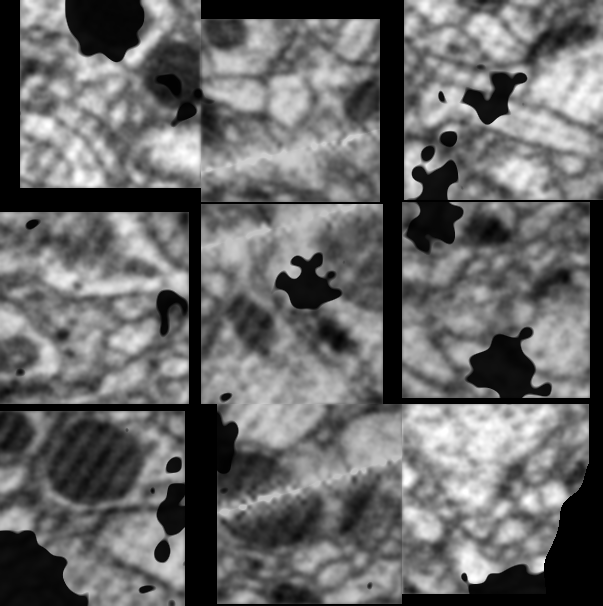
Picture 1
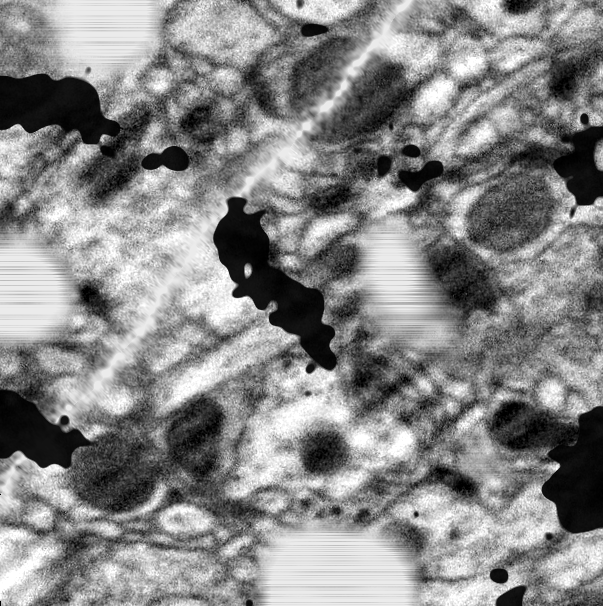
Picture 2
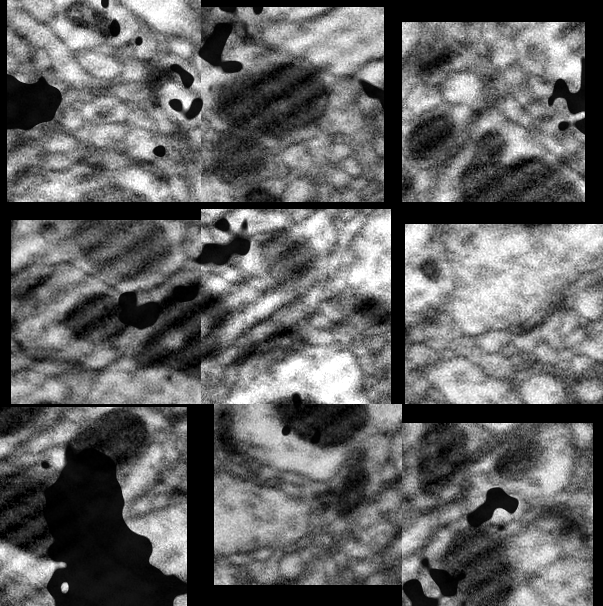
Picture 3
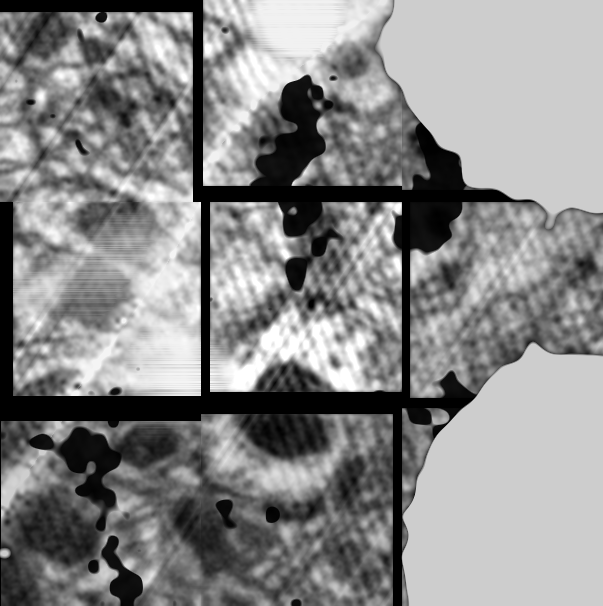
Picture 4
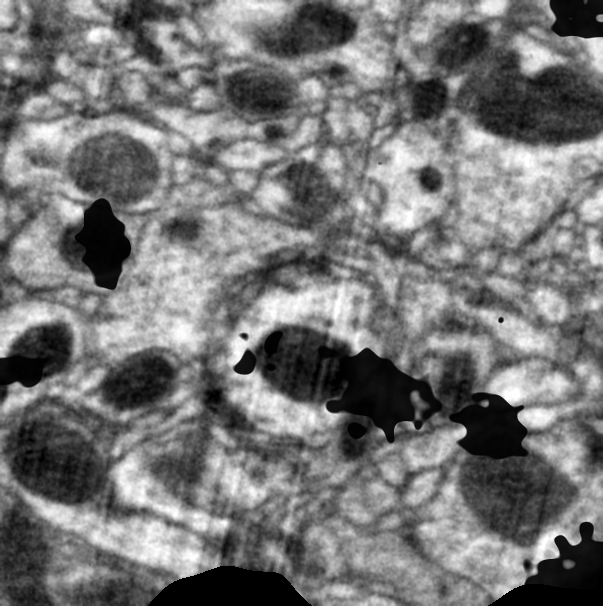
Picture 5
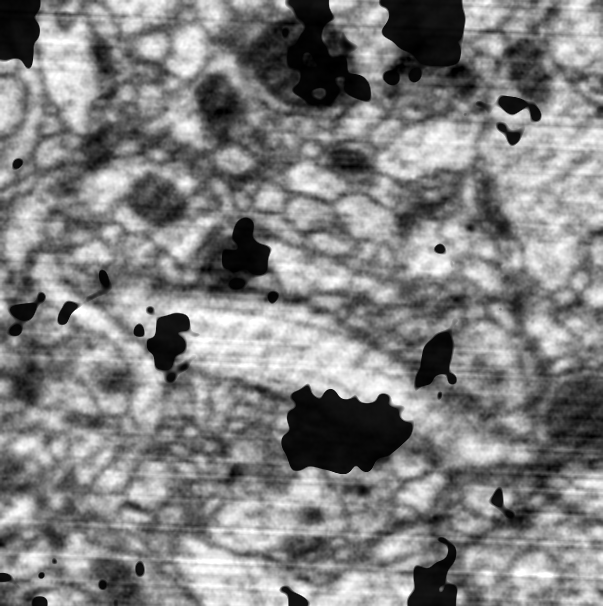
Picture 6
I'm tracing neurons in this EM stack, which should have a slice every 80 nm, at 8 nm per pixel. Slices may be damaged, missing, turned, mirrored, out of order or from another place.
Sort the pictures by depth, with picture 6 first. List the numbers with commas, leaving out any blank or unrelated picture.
6, 1, 2, 3, 5, 4

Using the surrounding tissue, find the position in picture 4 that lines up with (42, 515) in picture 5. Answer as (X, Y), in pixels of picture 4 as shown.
(37, 577)

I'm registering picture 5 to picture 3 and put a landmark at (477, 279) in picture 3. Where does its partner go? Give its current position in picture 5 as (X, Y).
(479, 193)

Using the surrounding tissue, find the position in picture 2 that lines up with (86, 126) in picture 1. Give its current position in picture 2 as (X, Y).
(544, 325)

